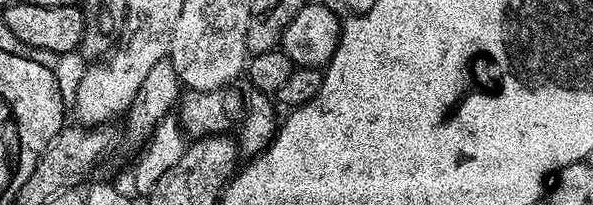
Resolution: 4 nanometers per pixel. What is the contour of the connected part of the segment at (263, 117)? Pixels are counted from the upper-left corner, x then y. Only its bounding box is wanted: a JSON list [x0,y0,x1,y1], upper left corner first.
[179,87,277,154]

